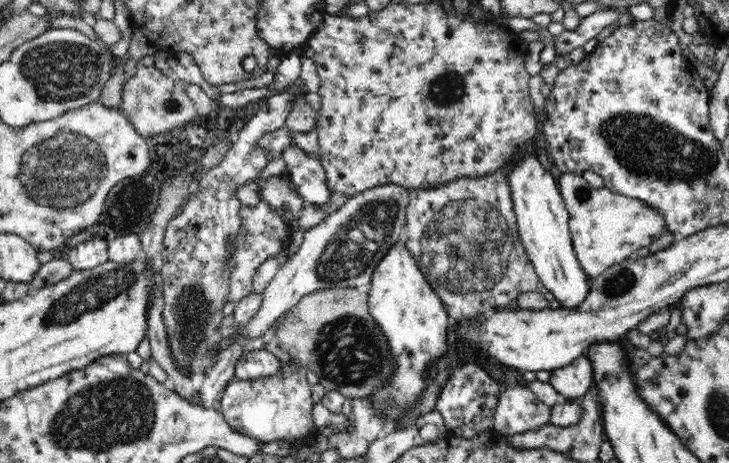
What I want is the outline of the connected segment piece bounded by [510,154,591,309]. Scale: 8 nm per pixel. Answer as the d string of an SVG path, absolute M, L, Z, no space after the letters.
M534 154L524 155L517 158L516 166L510 172L510 189L514 213L516 213L519 239L522 241L524 250L531 260L534 271L538 276L539 283L546 287L564 309L579 307L590 292L590 277L580 266L579 258L574 252L572 235L569 229L569 213L566 209L561 190L557 184L558 176L552 172L546 172Z

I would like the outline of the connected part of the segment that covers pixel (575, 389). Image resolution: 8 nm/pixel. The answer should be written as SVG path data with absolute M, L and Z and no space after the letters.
M582 355L572 361L572 364L552 370L549 383L566 400L577 402L578 399L584 398L593 386L592 374L594 371L590 359Z

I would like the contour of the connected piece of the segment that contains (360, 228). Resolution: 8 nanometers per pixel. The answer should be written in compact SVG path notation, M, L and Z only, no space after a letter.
M379 185L349 197L348 202L325 217L320 224L305 230L298 252L285 265L278 268L274 280L262 294L262 306L255 317L241 328L243 336L248 339L262 336L276 318L280 318L286 311L294 307L304 295L330 288L370 285L376 264L380 262L381 258L384 258L388 248L400 240L400 232L407 222L405 213L409 204L409 194L410 190L399 185Z

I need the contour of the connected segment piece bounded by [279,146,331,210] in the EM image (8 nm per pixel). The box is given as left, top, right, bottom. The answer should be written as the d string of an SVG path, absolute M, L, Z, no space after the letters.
M297 146L286 147L279 155L288 166L284 175L294 183L296 191L305 203L316 206L317 210L330 206L331 191L321 162Z

